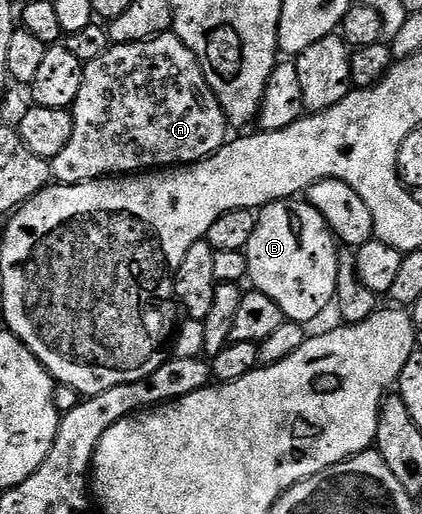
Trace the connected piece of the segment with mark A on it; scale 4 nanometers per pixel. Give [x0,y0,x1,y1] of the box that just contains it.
[50,31,227,184]

